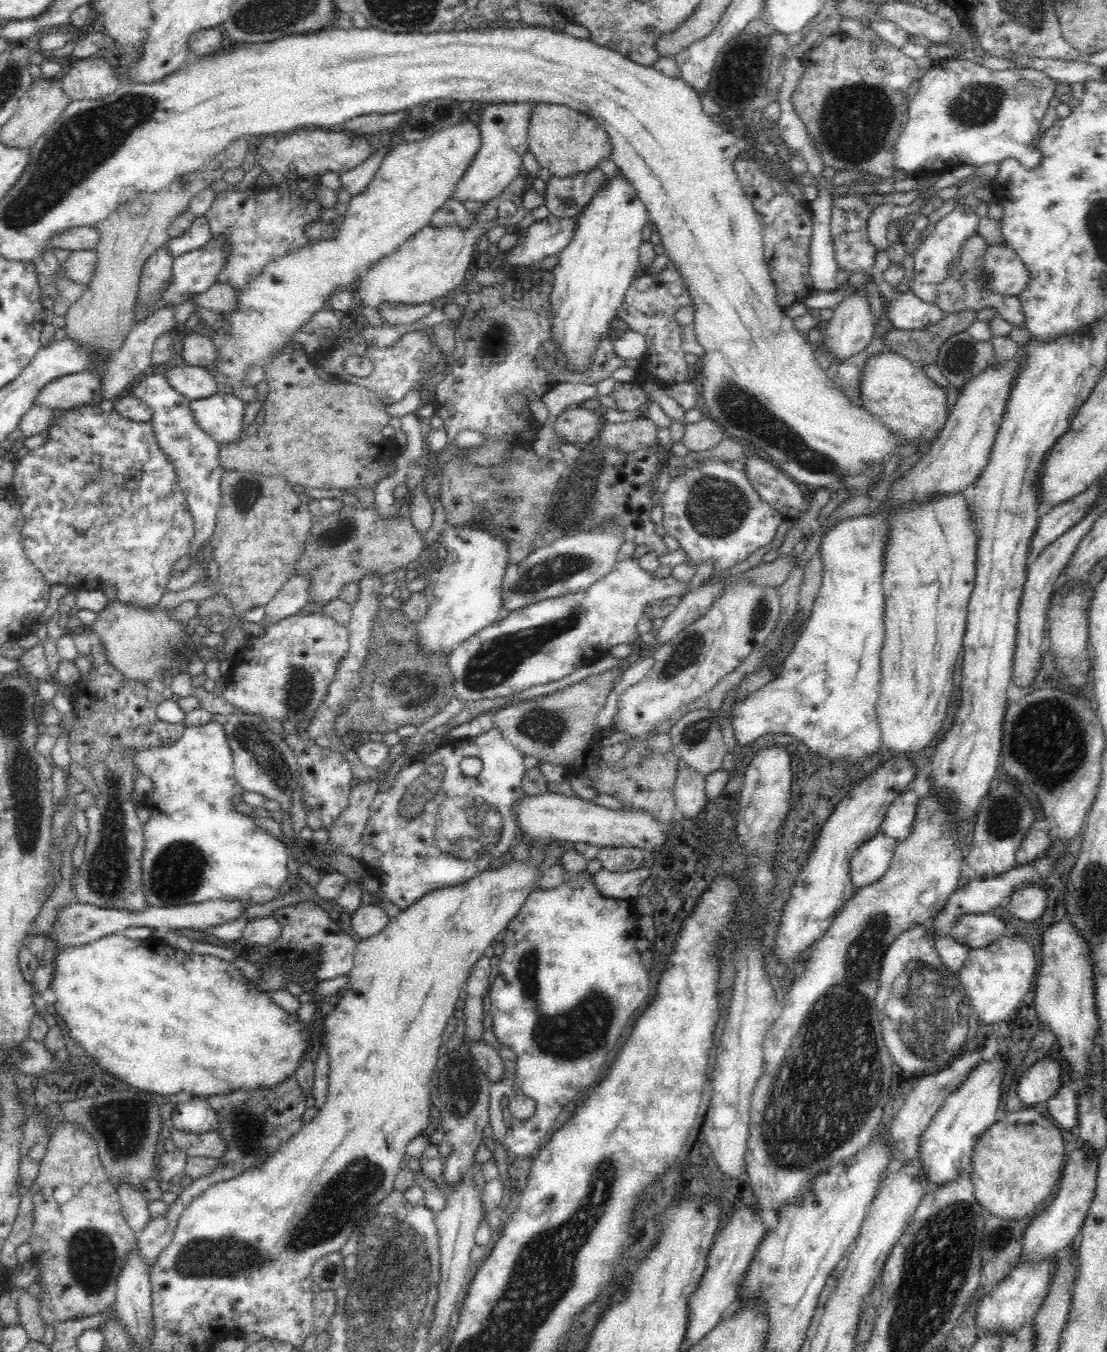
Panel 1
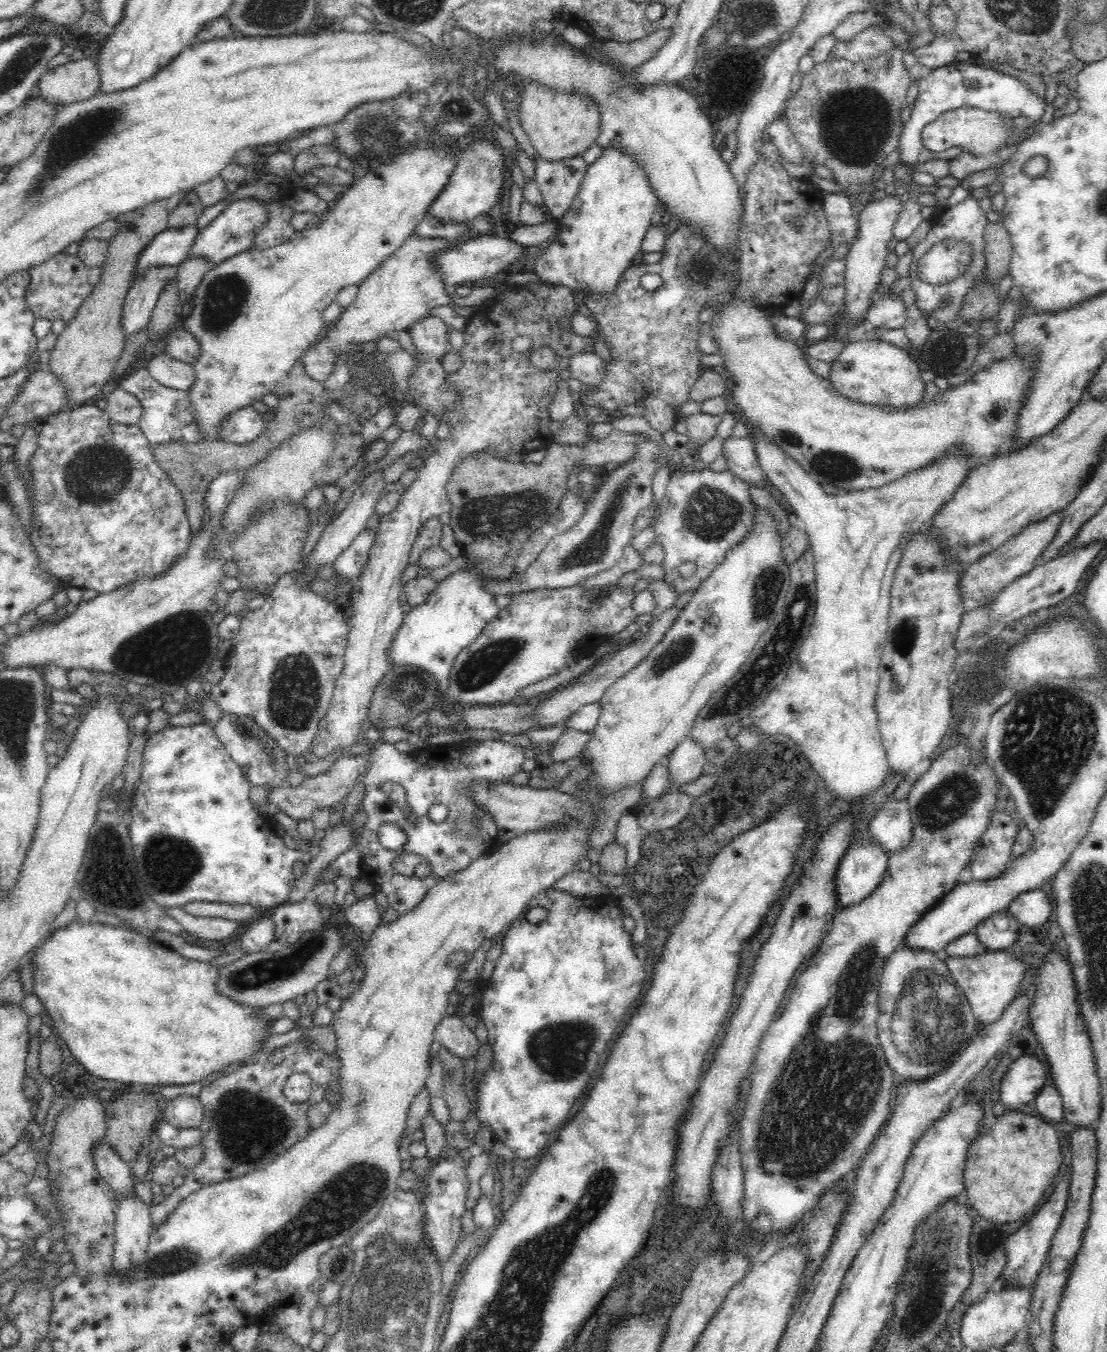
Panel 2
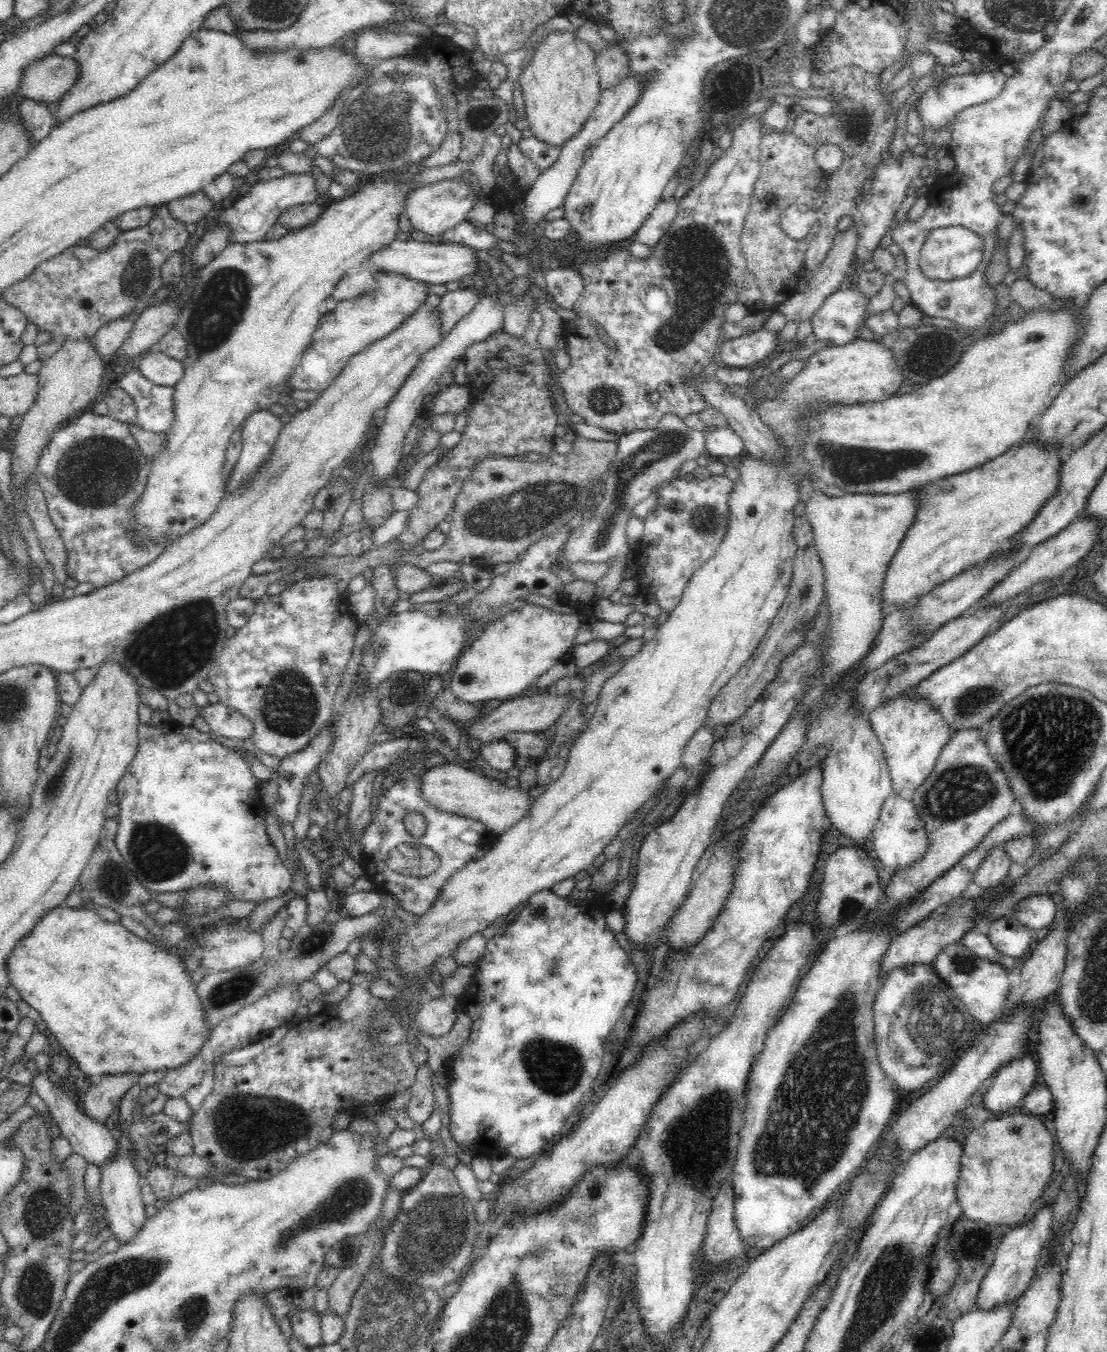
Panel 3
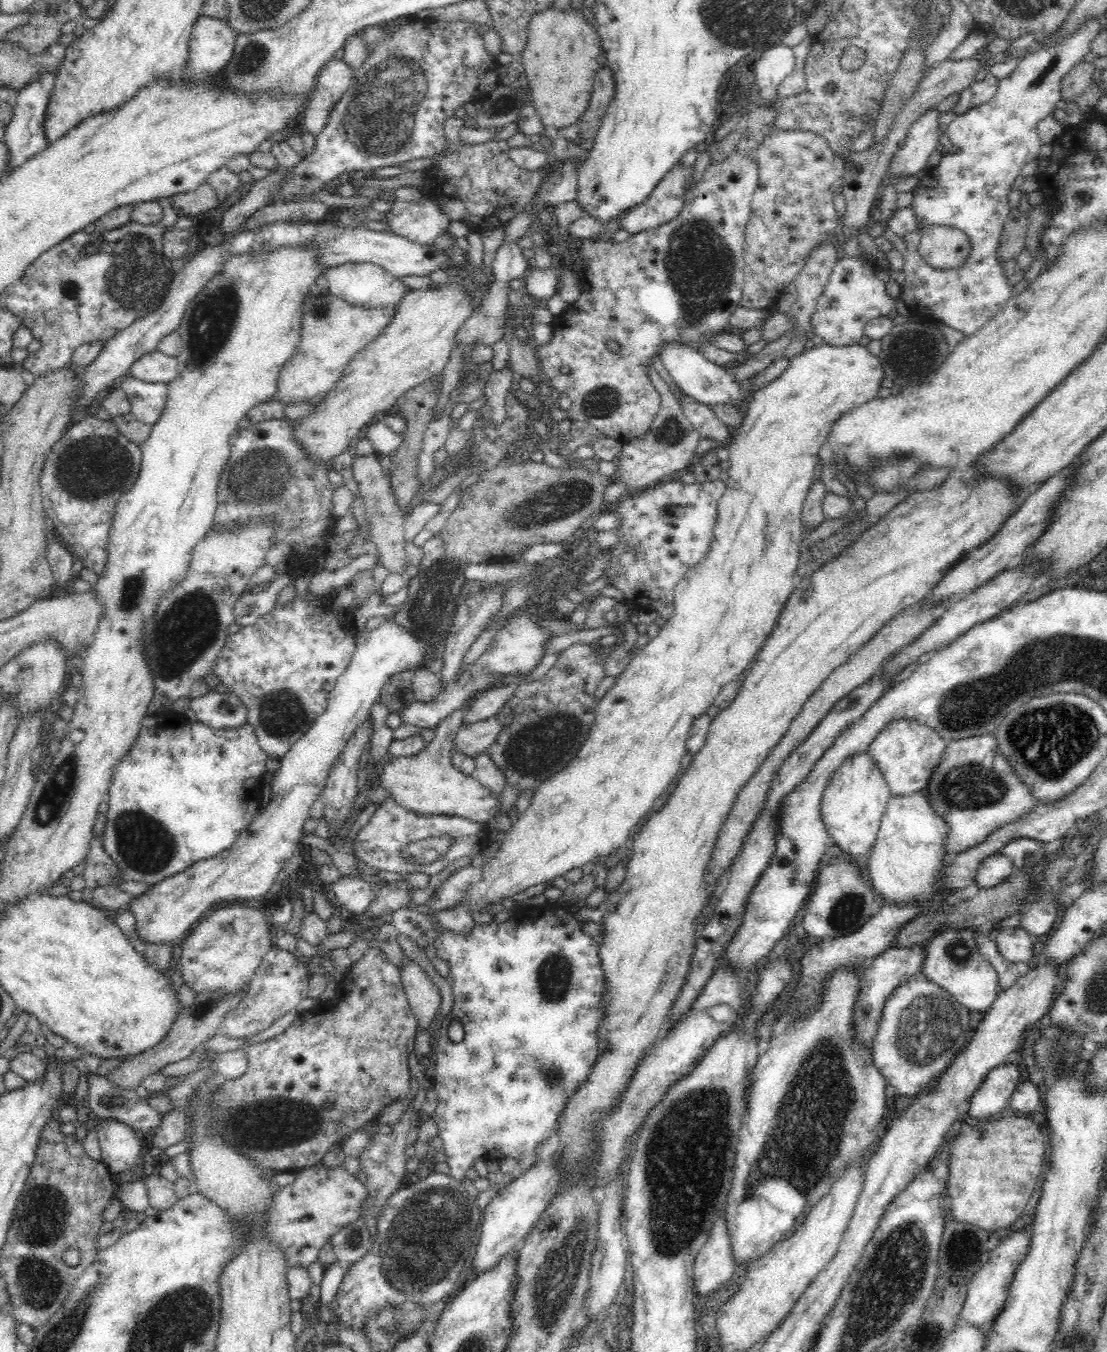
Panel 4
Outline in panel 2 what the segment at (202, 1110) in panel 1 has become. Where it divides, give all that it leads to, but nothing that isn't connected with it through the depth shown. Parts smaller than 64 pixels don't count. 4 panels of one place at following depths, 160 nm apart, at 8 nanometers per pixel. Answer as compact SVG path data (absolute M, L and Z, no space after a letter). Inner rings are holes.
M178 1095L166 1102L165 1119L177 1127L198 1127L202 1118L202 1103L192 1095Z

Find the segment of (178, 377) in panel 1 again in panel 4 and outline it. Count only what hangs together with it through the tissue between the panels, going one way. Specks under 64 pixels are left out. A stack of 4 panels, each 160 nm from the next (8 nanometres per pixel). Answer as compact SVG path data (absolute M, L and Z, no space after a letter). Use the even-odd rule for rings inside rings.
M158 349L152 350L140 356L130 366L129 376L144 382L168 383L178 374L178 363L176 357L169 357Z

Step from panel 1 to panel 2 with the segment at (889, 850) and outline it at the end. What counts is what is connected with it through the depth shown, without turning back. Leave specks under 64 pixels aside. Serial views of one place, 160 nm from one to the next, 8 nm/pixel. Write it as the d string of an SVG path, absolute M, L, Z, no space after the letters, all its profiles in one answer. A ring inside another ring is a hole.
M869 840L858 841L846 850L835 875L840 911L860 904L875 892L887 874L888 858L879 843Z

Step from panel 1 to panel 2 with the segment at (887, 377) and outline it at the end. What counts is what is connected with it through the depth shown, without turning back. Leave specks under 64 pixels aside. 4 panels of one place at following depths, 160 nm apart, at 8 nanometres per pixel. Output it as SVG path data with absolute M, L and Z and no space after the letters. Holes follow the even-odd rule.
M867 338L848 342L836 358L828 363L830 363L830 376L825 377L826 381L832 383L838 394L861 404L898 407L898 409L908 406L913 408L929 396L929 392L924 394L928 386L922 382L920 369L906 350L884 340Z

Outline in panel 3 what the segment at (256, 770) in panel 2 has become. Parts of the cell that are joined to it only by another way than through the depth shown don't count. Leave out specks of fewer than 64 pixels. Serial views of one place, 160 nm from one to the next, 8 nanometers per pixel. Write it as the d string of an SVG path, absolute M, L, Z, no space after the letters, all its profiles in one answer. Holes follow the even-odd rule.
M220 701L199 707L200 716L210 726L212 735L224 738L250 738L252 722L231 706L224 706Z

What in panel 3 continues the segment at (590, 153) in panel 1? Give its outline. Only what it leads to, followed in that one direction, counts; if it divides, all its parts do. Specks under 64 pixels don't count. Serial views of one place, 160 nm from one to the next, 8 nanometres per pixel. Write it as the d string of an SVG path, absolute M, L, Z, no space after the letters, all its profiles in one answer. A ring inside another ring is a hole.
M554 30L544 39L529 63L522 67L519 83L522 85L528 126L534 136L546 144L562 146L580 130L598 104L601 90L597 54L578 37L576 31Z

